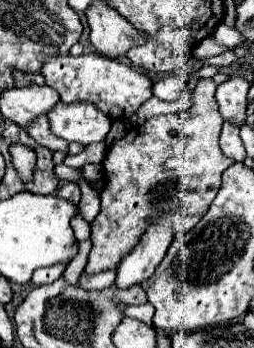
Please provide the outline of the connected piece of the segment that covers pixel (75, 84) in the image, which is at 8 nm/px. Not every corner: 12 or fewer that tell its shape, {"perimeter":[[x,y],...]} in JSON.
{"perimeter":[[101,54],[45,58],[61,102],[127,120],[153,82]]}

